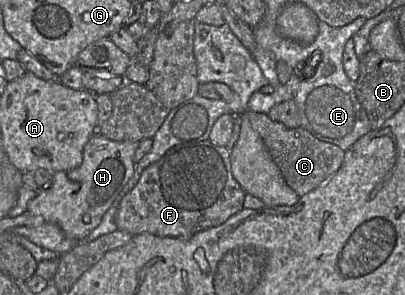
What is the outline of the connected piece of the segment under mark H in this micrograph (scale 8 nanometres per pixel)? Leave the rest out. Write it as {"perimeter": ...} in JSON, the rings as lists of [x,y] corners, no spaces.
{"perimeter":[[[95,132],[84,146],[81,165],[70,171],[53,173],[52,186],[28,203],[27,212],[42,217],[46,222],[56,224],[70,239],[77,242],[85,240],[90,232],[101,223],[107,210],[133,176],[136,166],[133,156],[138,145],[139,142],[113,141]]]}

